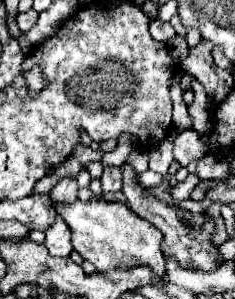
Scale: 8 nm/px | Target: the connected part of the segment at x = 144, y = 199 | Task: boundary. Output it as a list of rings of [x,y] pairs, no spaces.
[[[122,164],[122,192],[128,198],[128,206],[132,208],[134,214],[138,214],[140,218],[148,220],[152,226],[156,226],[164,238],[162,238],[162,252],[168,258],[178,260],[178,264],[186,264],[186,268],[196,268],[196,270],[204,270],[204,272],[212,272],[218,268],[216,264],[216,246],[212,246],[212,236],[214,236],[214,224],[212,222],[204,222],[202,228],[190,228],[184,218],[172,208],[168,206],[164,200],[158,200],[156,196],[150,196],[140,184],[138,184],[138,174],[134,172],[134,168],[130,164]]]

